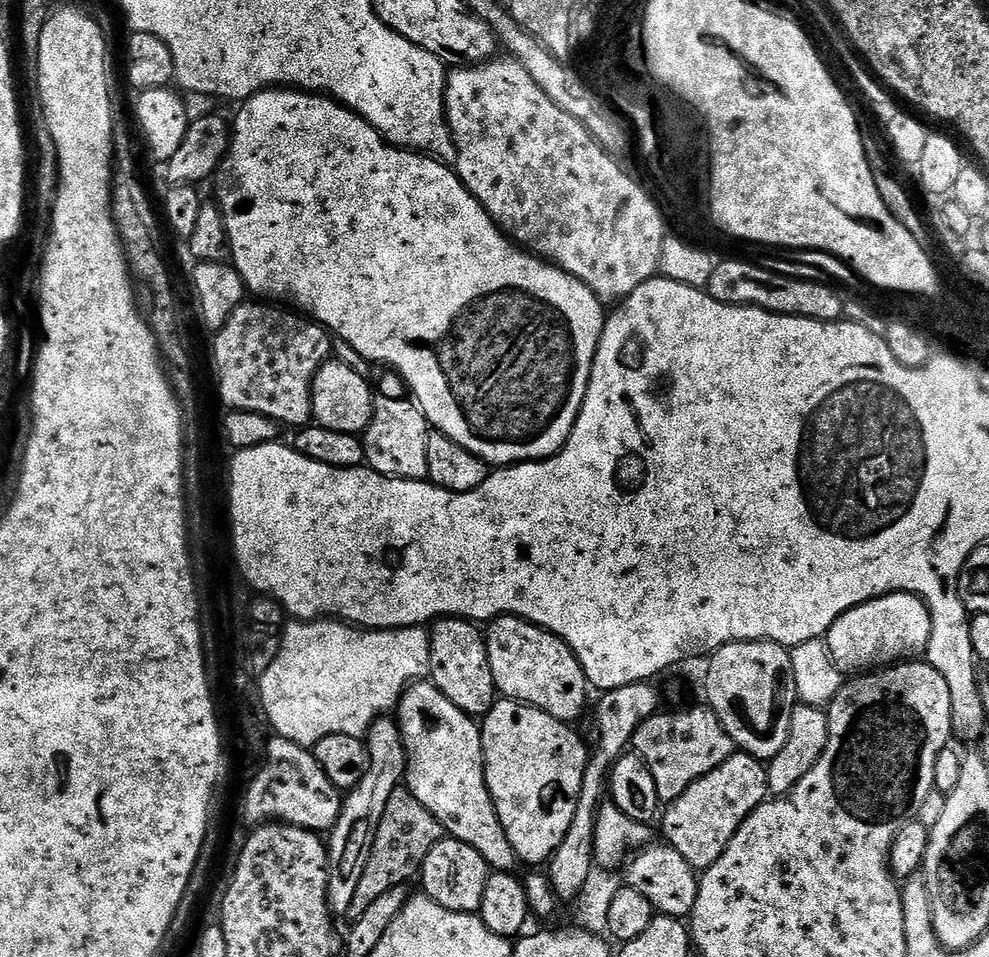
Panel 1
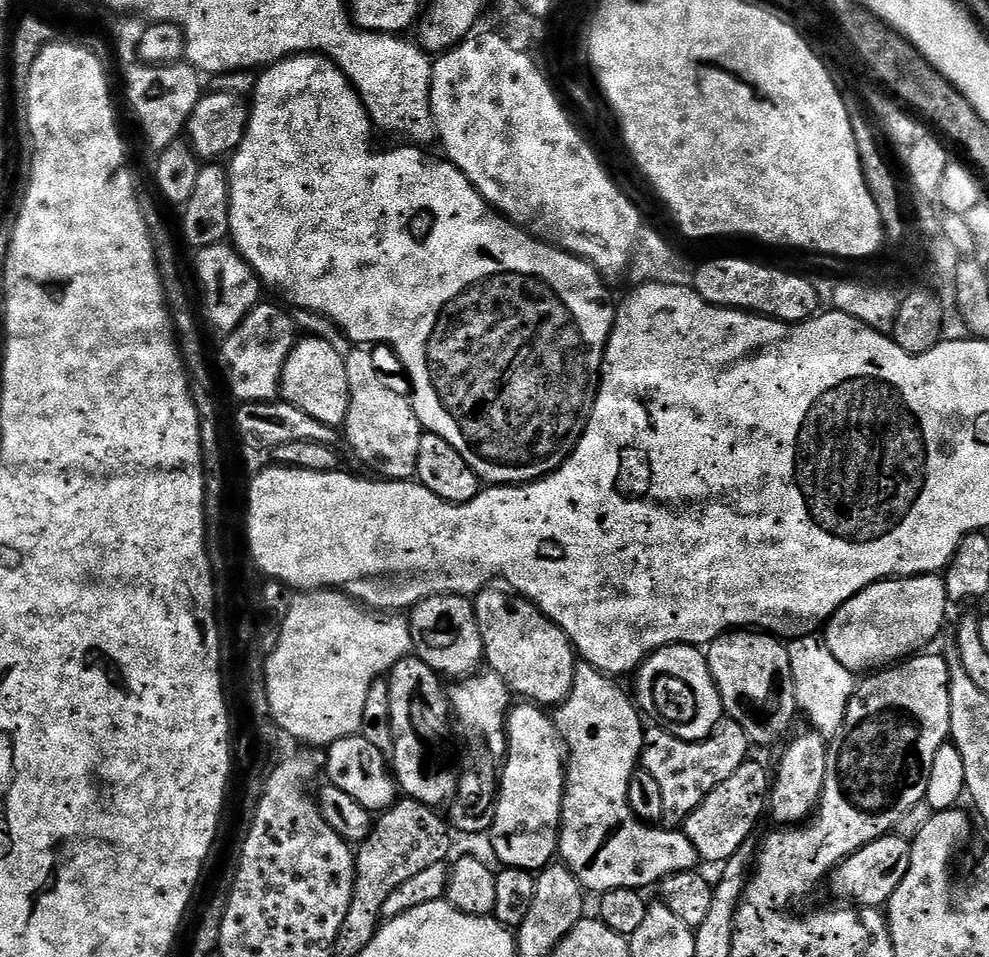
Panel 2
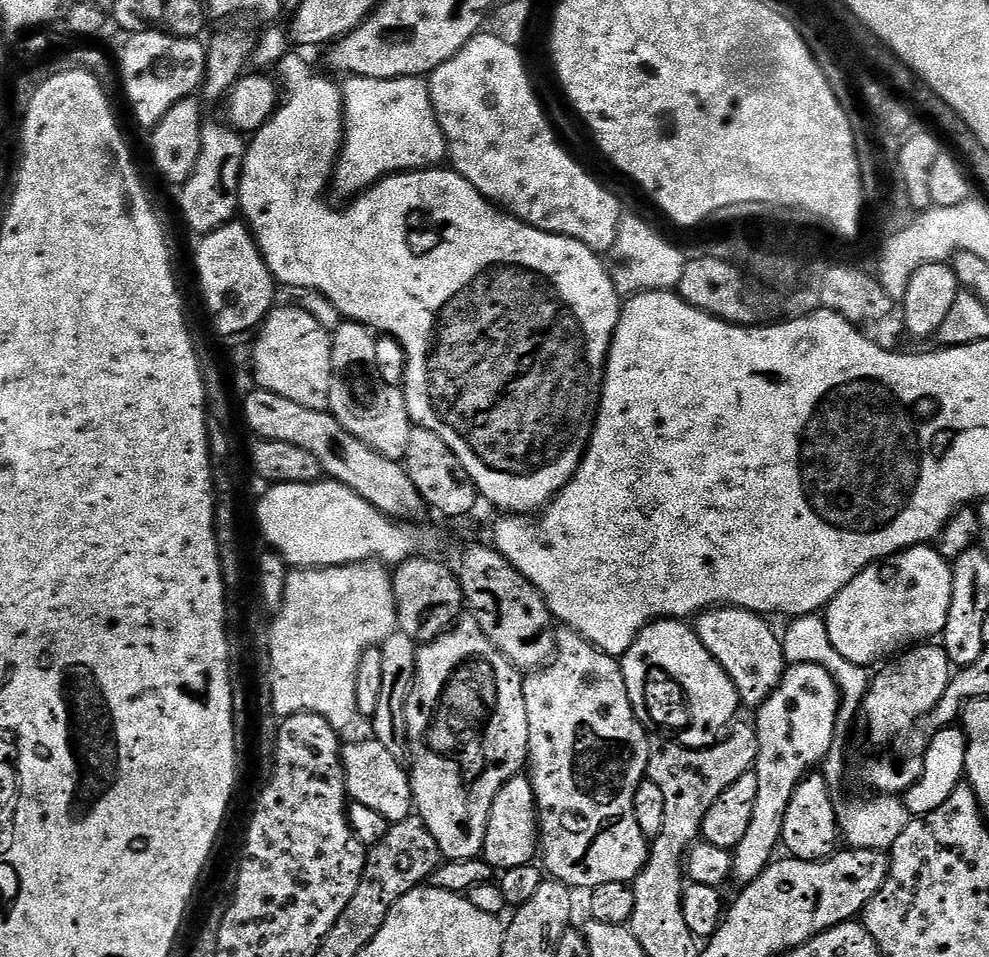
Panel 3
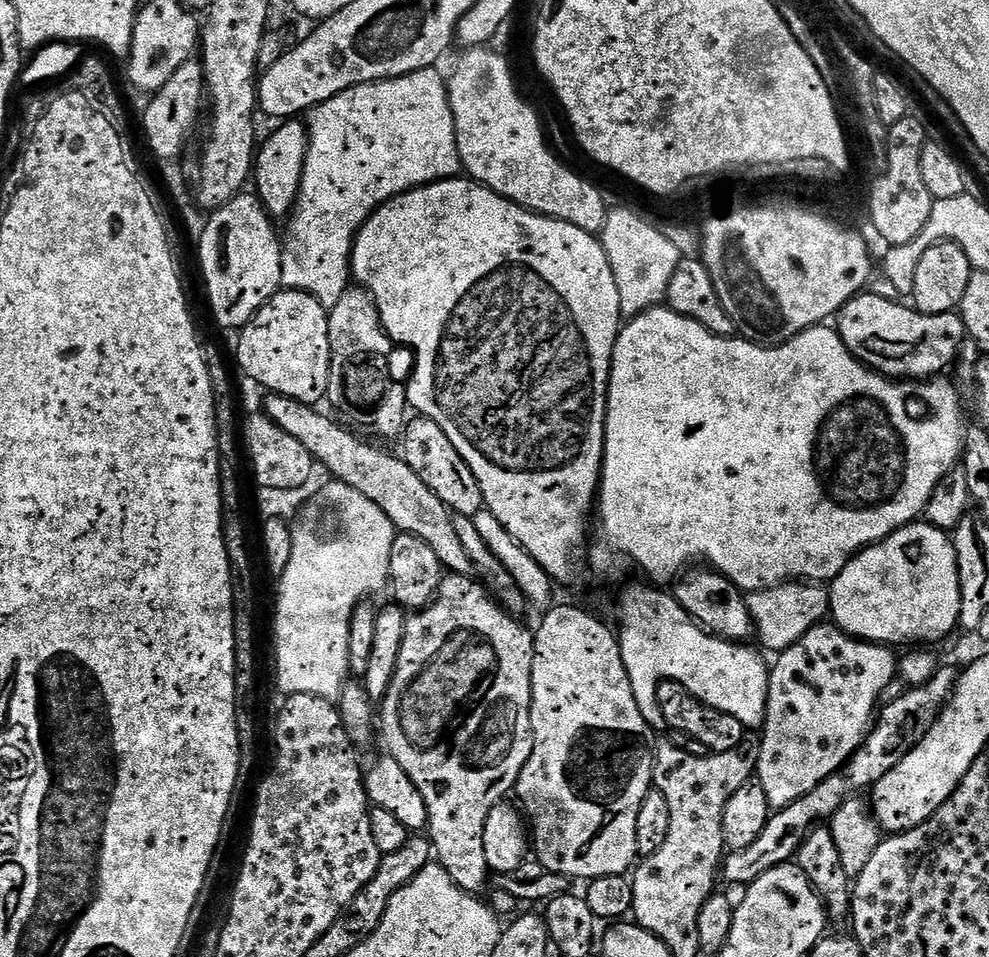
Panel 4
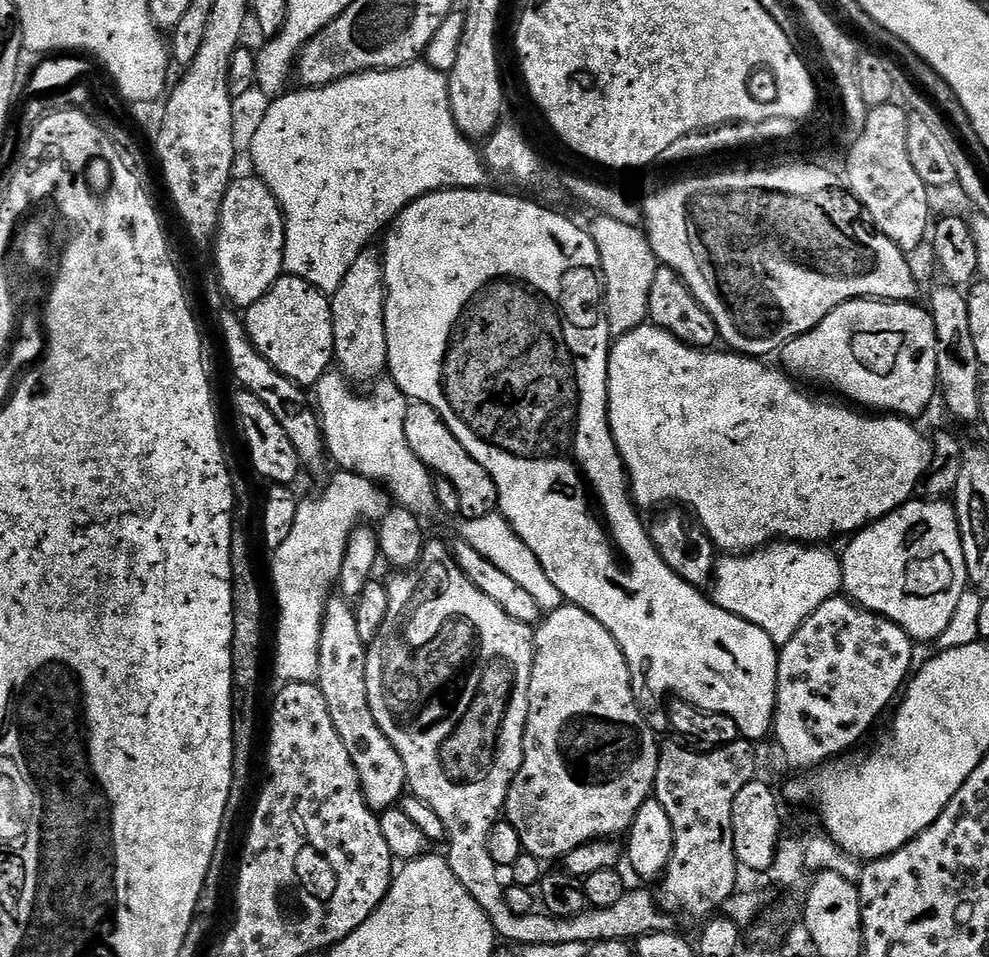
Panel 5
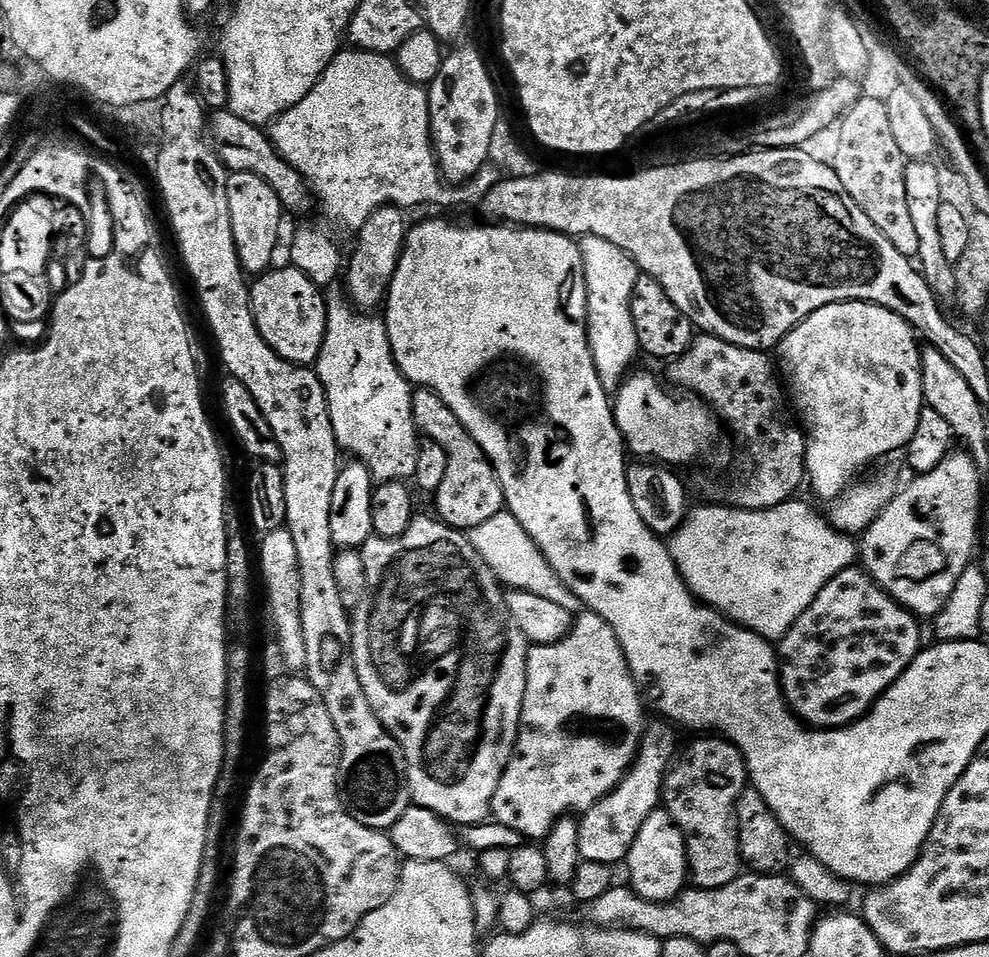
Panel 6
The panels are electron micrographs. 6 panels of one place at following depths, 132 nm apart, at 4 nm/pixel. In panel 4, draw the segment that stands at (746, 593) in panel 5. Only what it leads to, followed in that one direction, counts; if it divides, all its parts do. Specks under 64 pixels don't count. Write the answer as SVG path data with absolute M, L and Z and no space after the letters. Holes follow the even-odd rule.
M789 582L777 588L753 592L747 597L752 623L758 633L758 640L772 651L784 652L794 642L801 640L815 624L821 623L830 612L830 592L816 582Z

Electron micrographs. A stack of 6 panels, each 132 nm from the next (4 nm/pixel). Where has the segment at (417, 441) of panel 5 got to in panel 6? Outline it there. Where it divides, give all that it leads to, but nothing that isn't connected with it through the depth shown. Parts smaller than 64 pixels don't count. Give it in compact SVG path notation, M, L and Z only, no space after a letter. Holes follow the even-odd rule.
M417 387L413 391L412 405L417 429L427 439L442 446L449 456L446 478L434 493L435 515L451 528L470 530L474 526L482 526L482 522L494 518L494 514L505 511L504 491L494 466L478 446L478 442L474 442L466 426L458 422L454 410L450 410L450 406L446 406L446 402L442 402L442 398L436 392L422 387Z

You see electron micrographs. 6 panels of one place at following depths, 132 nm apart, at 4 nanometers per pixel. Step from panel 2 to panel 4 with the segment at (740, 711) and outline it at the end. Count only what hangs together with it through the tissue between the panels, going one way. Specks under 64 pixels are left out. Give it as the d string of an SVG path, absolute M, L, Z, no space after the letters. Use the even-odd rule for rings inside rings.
M696 566L685 571L683 580L684 584L677 583L675 585L677 588L674 588L678 606L682 606L682 610L686 610L686 614L690 614L690 618L705 632L733 642L748 642L751 641L751 636L753 639L752 615L748 609L745 593L741 592L738 586L734 586L716 569L707 566Z

